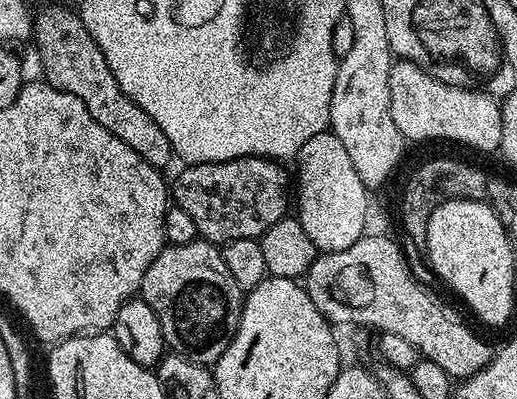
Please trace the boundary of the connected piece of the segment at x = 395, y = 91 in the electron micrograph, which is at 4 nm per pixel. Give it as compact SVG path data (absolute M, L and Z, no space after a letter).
M402 59L396 60L391 66L391 74L389 75L389 103L391 104L391 114L393 115L393 123L397 123L397 127L401 131L401 135L408 142L411 141L456 141L459 145L468 145L471 149L480 149L483 153L495 153L501 143L501 105L491 93L481 91L478 93L475 87L464 87L461 85L446 85L437 80L433 75L429 75L421 67L417 67L411 61Z

